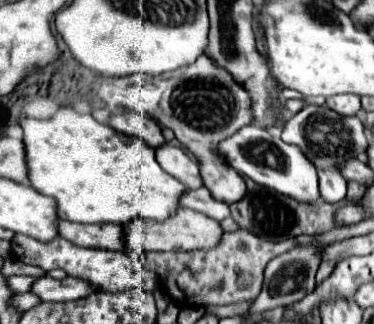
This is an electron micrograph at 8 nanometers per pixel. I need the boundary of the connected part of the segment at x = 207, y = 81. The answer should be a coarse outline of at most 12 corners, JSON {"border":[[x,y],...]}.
{"border":[[204,54],[174,72],[96,76],[92,92],[170,128],[210,194],[246,196],[216,144],[250,96]]}

